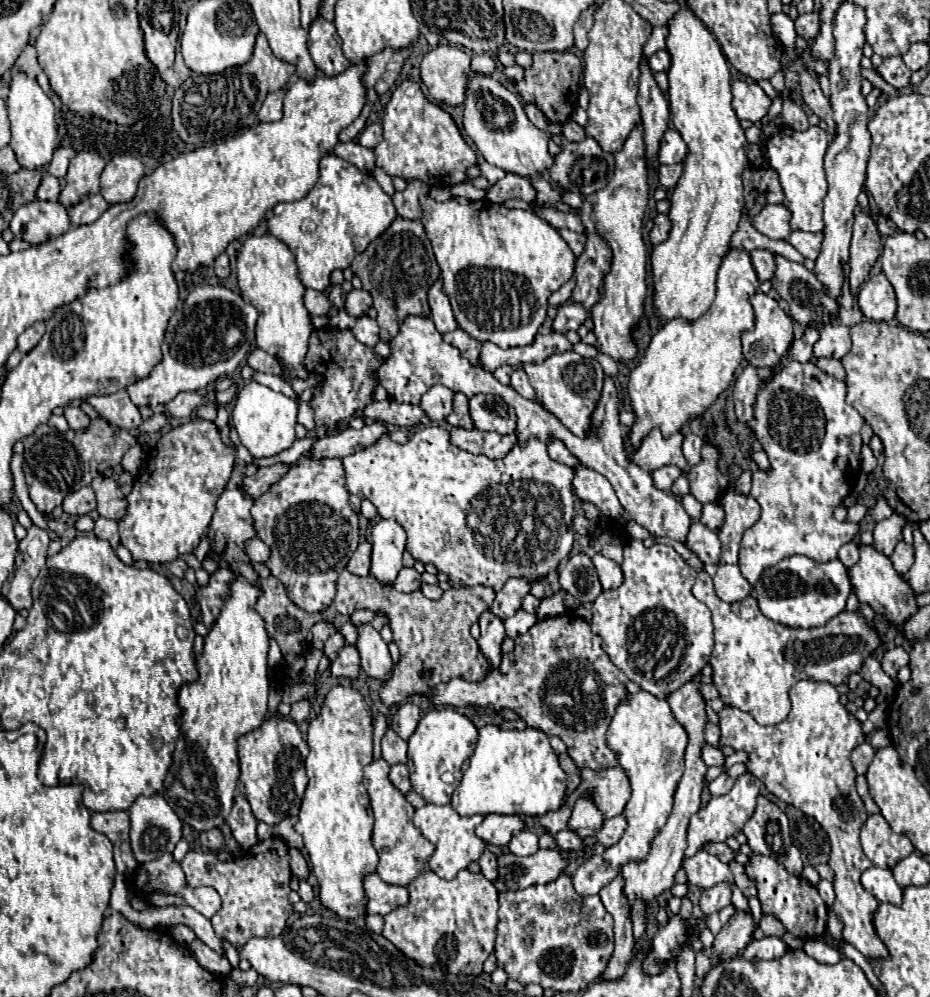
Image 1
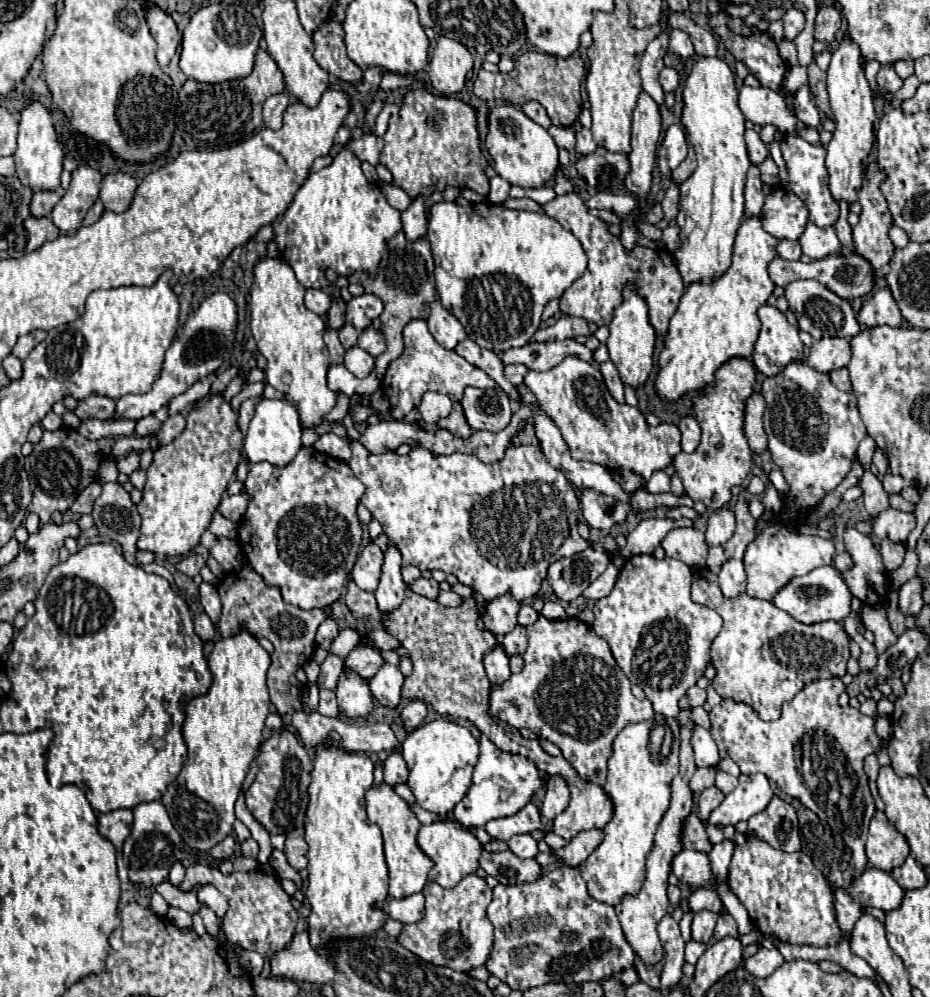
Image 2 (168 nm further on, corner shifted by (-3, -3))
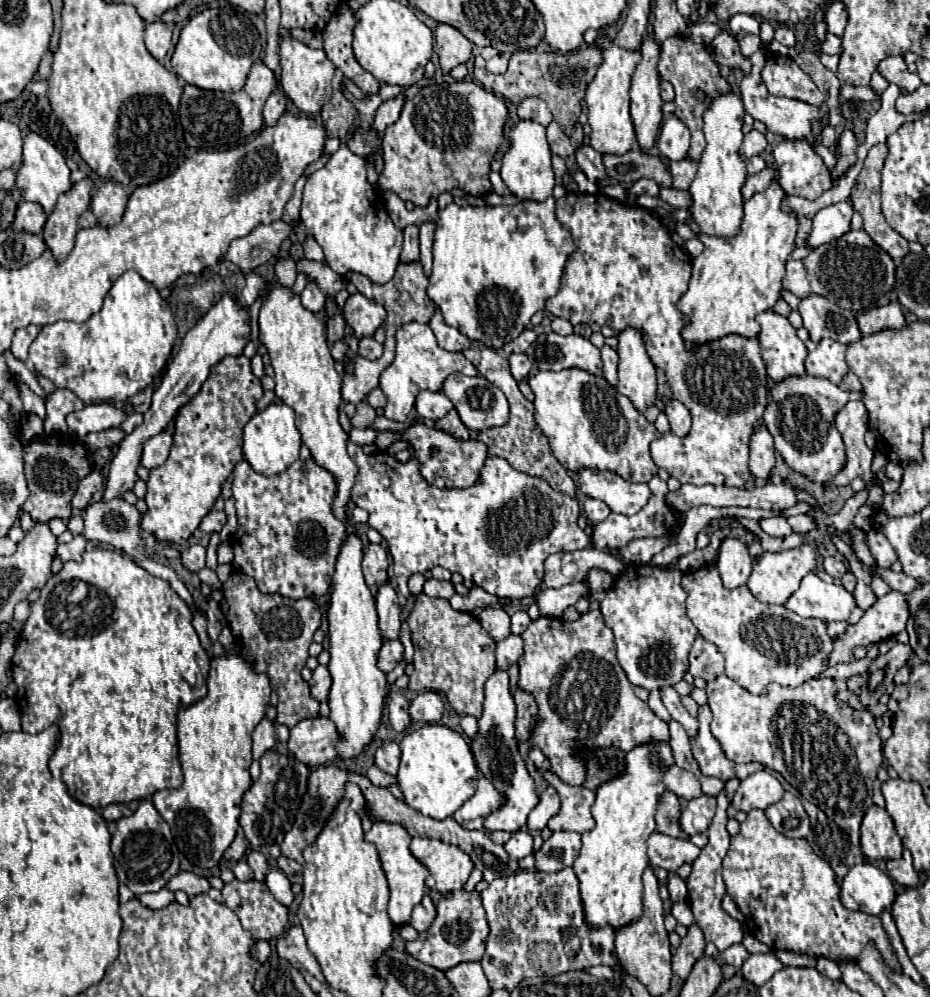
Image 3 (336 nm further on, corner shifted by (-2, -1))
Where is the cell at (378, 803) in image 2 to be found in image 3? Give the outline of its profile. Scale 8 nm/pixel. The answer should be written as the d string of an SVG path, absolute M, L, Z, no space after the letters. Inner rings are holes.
M374 820L370 832L366 832L364 836L368 842L376 844L378 854L380 854L380 862L382 862L382 870L388 878L390 884L390 902L388 902L388 916L394 922L394 926L406 924L410 920L410 912L412 908L422 900L424 896L424 880L428 876L428 868L414 858L414 854L410 852L410 840L412 836L408 834L408 830L404 826L398 824L390 824L390 822L382 822L382 820Z

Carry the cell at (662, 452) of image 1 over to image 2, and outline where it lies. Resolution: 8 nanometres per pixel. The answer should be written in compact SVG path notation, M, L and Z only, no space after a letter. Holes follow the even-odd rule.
M569 356L547 372L531 370L525 376L525 386L535 394L541 412L557 424L575 460L589 460L609 470L627 468L649 480L655 470L669 466L673 456L681 452L681 434L675 424L649 426L637 408L617 404L603 382L599 366L595 368L585 360Z

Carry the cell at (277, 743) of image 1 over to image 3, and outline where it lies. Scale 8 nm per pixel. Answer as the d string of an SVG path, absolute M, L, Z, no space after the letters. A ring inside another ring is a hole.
M268 750L260 758L260 778L246 790L242 798L240 826L254 848L266 848L272 844L280 844L284 834L290 832L296 812L302 804L302 796L308 790L310 768L304 762L298 762L292 754L282 754L278 750Z

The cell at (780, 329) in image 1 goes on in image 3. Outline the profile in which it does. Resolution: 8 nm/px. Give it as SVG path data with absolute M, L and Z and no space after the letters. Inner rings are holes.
M766 310L758 314L756 320L762 326L758 340L768 376L774 382L784 380L786 376L802 376L808 350L796 336L788 318L776 314L774 310Z

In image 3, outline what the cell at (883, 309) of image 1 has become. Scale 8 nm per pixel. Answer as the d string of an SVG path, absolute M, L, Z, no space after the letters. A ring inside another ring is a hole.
M888 302L886 306L878 306L878 308L872 308L872 310L866 310L862 314L856 316L858 320L858 326L860 326L860 332L864 336L868 334L874 334L878 330L884 330L884 328L904 328L904 314L902 314L902 308L898 302Z

